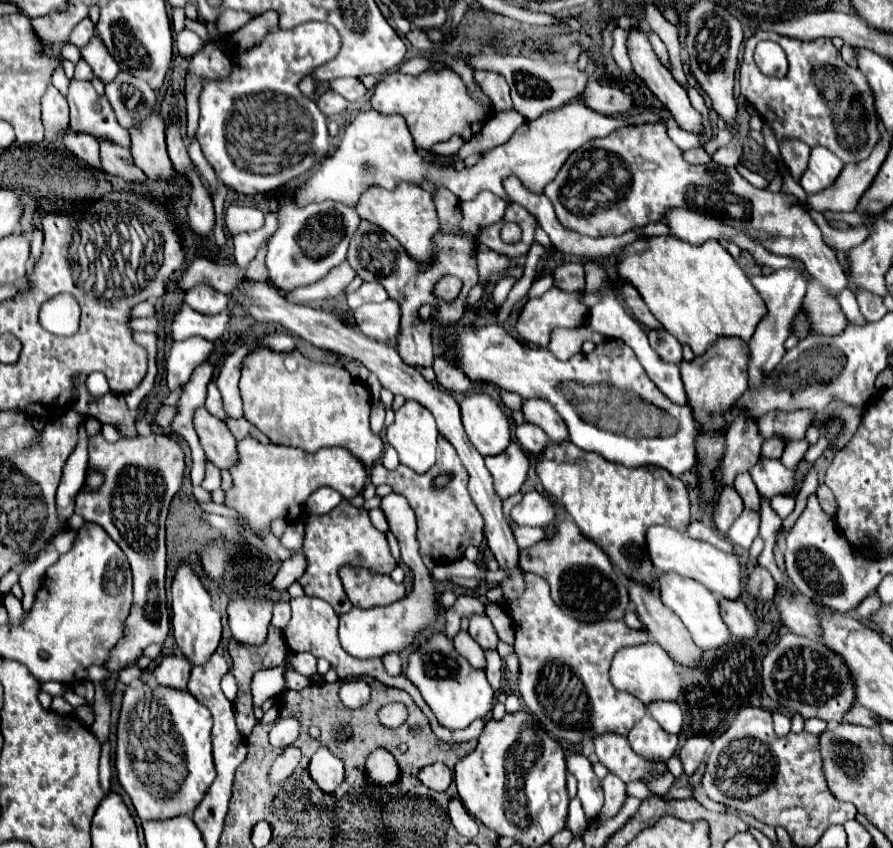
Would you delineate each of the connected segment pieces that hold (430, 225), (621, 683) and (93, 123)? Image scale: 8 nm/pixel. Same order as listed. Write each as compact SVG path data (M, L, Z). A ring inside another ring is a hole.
M400 182L400 186L396 186L396 190L368 186L368 190L360 196L360 202L356 204L356 212L360 214L362 220L376 222L380 228L384 228L388 234L392 234L406 248L406 252L420 264L420 268L426 268L432 262L432 258L434 258L432 236L440 228L432 192L428 192L420 186L408 186L408 182Z
M646 642L640 646L632 646L632 648L630 646L620 648L612 660L610 682L612 686L616 686L616 690L630 692L636 698L640 698L644 704L652 700L676 700L682 690L676 662L672 662L668 652L662 650L654 642Z
M72 78L66 100L70 104L72 130L110 138L128 148L130 144L128 130L124 130L116 122L116 114L112 114L108 98L104 94L98 94L90 82Z

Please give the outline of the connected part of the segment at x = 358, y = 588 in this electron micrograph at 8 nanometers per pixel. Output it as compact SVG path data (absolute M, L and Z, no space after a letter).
M342 568L340 578L350 602L356 608L386 606L404 598L404 584L396 584L386 574L376 574L362 568Z

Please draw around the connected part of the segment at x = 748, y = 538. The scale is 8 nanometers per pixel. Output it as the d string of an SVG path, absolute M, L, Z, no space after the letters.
M744 510L728 530L728 538L732 540L732 544L748 550L752 540L758 536L758 524L760 524L760 516L750 510Z

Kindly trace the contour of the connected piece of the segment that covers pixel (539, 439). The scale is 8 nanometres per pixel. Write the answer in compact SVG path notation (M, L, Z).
M530 422L516 426L516 440L522 448L536 452L536 454L540 454L546 448L546 444L550 442L548 436L544 434L544 430L540 430L538 426L532 426Z

